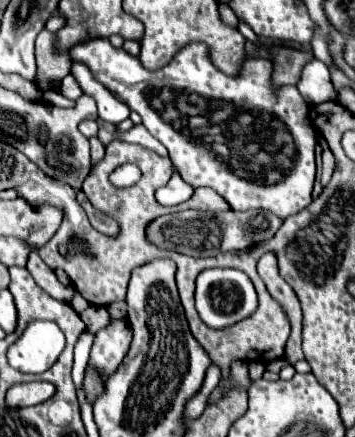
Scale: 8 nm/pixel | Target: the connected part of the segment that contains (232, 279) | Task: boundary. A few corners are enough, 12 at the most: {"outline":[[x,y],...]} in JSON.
{"outline":[[235,268],[197,276],[205,324],[227,328],[255,312],[255,288]]}

